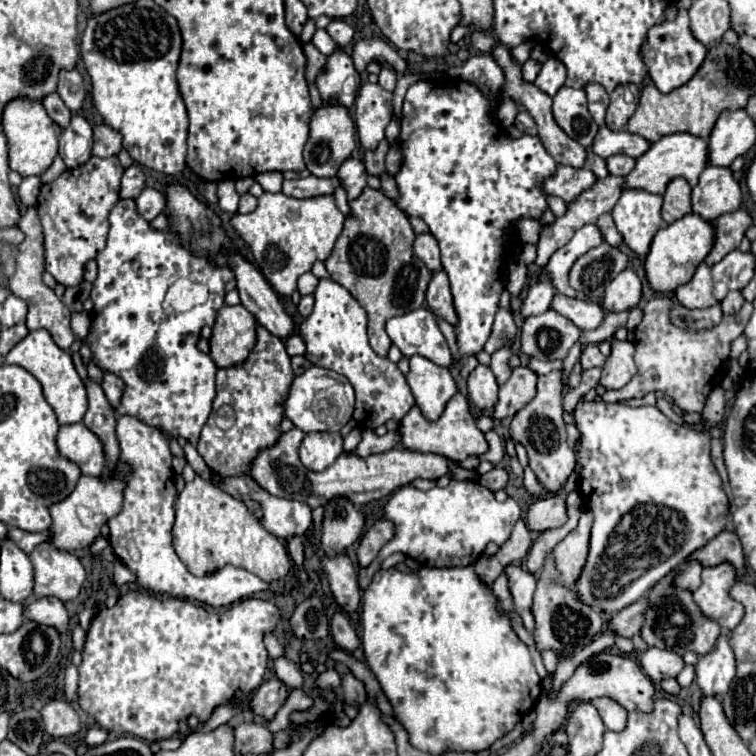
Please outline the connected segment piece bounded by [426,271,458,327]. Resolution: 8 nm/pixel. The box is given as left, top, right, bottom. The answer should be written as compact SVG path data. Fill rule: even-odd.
M438 271L432 275L432 281L428 285L426 293L426 305L444 321L448 321L452 327L458 323L458 315L454 315L454 303L450 295L450 283L448 275L444 271Z

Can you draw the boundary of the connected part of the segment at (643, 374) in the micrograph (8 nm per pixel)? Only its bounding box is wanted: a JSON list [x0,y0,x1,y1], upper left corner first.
[602,297,752,413]

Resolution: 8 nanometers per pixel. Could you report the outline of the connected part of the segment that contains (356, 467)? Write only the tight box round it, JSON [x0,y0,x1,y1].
[250,427,476,509]

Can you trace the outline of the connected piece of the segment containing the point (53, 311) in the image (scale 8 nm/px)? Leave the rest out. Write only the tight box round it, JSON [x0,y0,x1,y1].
[10,207,74,349]

